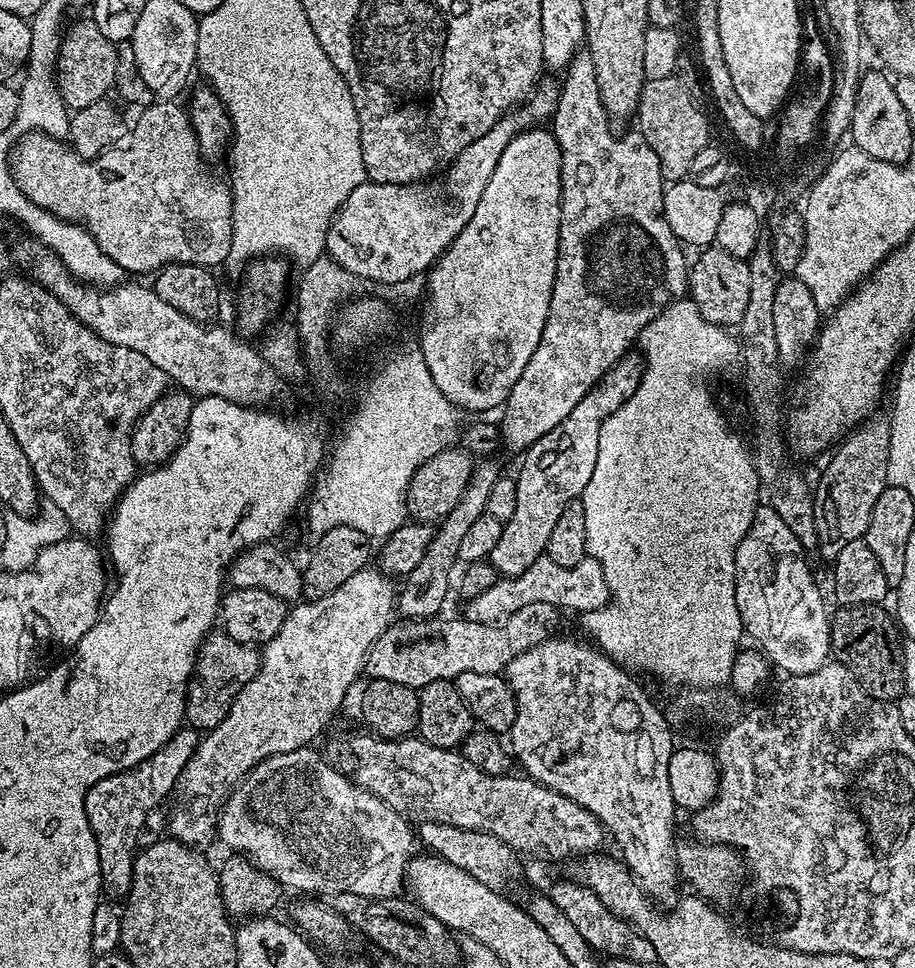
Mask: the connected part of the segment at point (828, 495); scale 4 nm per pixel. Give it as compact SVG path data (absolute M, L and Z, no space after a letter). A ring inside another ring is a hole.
M880 415L869 416L835 445L820 481L814 484L812 505L816 548L828 558L835 558L842 546L863 537L870 526L874 502L878 502L882 490L889 487L890 419L887 415Z

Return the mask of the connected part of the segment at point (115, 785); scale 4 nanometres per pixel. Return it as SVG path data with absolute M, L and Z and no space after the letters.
M181 726L153 756L146 758L138 766L125 772L115 772L114 775L102 778L94 786L88 788L88 792L84 796L84 819L87 831L92 837L92 843L98 846L100 883L105 897L127 897L132 885L132 862L136 859L138 848L136 839L139 838L140 832L145 831L146 814L150 814L150 810L161 807L173 795L176 785L180 783L182 770L186 766L186 762L190 762L201 739L201 733L197 729L191 726Z

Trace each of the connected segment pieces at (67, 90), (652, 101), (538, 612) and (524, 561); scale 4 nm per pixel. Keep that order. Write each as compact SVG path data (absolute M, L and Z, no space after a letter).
M84 18L77 24L70 24L60 38L55 77L56 89L64 100L65 108L75 110L105 99L113 91L114 70L118 66L118 58L116 45L110 42L110 38L105 38L93 20Z
M674 74L658 79L647 79L642 94L639 95L637 118L637 131L658 156L664 180L673 182L685 179L698 150L704 149L712 138L708 120L687 86Z
M534 602L534 606L522 606L505 620L494 624L474 622L467 618L444 620L408 620L393 623L372 644L364 659L363 671L373 680L398 682L417 690L430 682L455 681L457 676L495 676L503 673L518 654L538 646L550 634L557 631L561 613L552 604Z
M625 354L595 384L591 390L550 430L550 434L542 434L538 442L531 444L523 453L524 461L520 464L520 473L514 479L518 490L518 502L514 505L514 514L503 521L502 538L498 538L498 546L494 546L490 563L501 577L517 576L534 562L544 556L546 542L550 542L550 533L558 523L558 514L566 510L571 500L577 499L584 492L586 482L590 482L590 474L594 472L594 462L598 460L598 434L602 422L618 406L622 406L630 394L640 385L644 376L645 361L639 355Z

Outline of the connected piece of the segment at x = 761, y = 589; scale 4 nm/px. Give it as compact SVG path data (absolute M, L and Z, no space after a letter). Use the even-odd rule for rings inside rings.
M767 502L757 503L754 510L754 518L750 522L750 530L746 530L746 534L742 538L742 542L736 551L736 601L738 602L738 614L742 618L744 633L748 638L752 638L754 643L764 654L767 661L776 669L780 668L785 675L797 676L798 674L810 674L826 664L831 657L831 619L830 608L824 605L824 596L820 593L820 588L816 585L816 580L812 577L812 572L808 569L808 560L806 550L798 542L798 538L794 534L794 530L790 530L790 526L786 526L786 522L782 522L782 518L778 518L778 514Z

